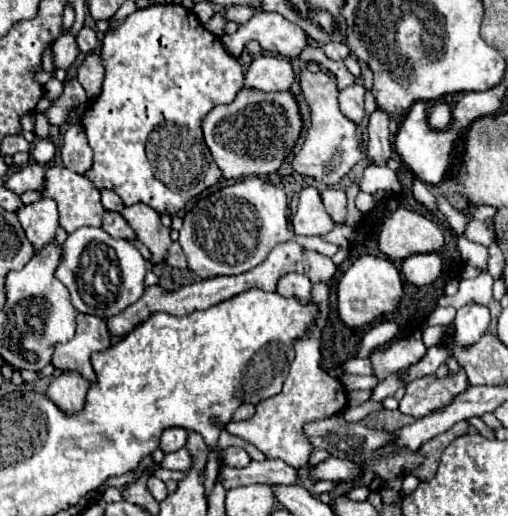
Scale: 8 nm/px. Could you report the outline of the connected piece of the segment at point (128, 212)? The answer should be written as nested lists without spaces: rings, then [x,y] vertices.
[[[136,203],[122,209],[122,217],[134,229],[136,237],[150,249],[150,263],[162,263],[170,247],[170,229],[160,223],[160,213],[144,203]]]

